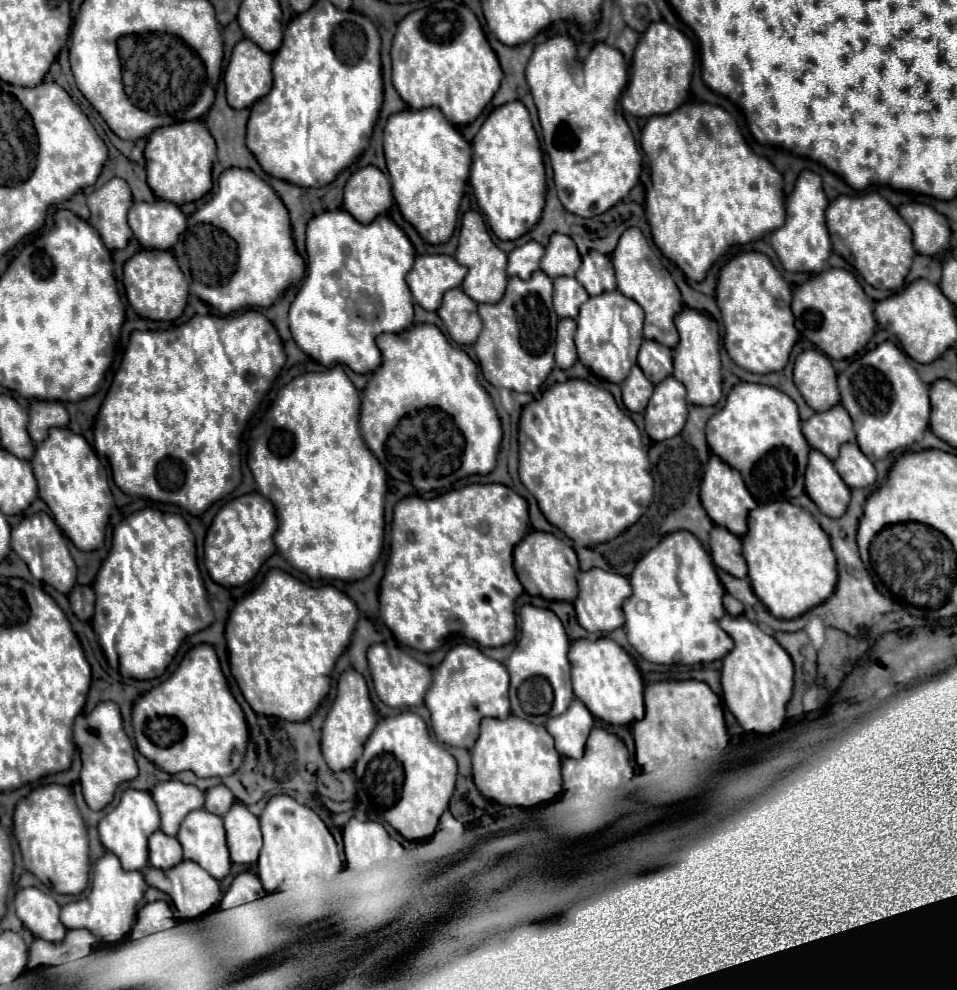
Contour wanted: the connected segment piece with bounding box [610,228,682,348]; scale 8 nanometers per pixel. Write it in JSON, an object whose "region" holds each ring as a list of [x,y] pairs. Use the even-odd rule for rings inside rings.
{"region":[[[628,228],[620,236],[620,242],[618,242],[618,246],[610,258],[612,258],[614,270],[616,270],[618,290],[624,296],[636,300],[646,314],[644,338],[650,338],[650,340],[662,342],[664,346],[674,348],[678,344],[678,332],[674,326],[674,316],[682,310],[682,296],[680,296],[680,290],[678,290],[676,282],[672,280],[670,272],[662,266],[662,262],[658,260],[658,256],[650,248],[650,244],[644,238],[644,234],[640,232],[640,228]]]}

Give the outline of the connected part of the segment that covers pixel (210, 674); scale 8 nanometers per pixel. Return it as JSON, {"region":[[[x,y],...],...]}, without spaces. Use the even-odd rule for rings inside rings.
{"region":[[[210,644],[194,646],[168,680],[134,702],[132,728],[140,754],[158,768],[168,774],[190,770],[200,778],[234,774],[248,742],[244,712],[232,696]]]}

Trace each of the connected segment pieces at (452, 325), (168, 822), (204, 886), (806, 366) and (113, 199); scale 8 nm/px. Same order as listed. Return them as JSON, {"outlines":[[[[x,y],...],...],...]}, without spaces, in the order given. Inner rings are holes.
{"outlines":[[[[460,288],[448,290],[444,294],[442,306],[438,308],[438,316],[442,318],[450,338],[460,346],[474,344],[482,330],[482,320],[476,308],[476,302]]],[[[166,780],[156,784],[152,798],[160,810],[160,830],[170,836],[178,834],[178,826],[182,824],[186,814],[204,806],[204,792],[180,780]]],[[[182,860],[178,866],[172,866],[170,870],[154,870],[152,866],[146,866],[142,874],[144,874],[148,886],[158,888],[172,898],[172,902],[174,902],[182,920],[198,918],[200,914],[212,910],[222,898],[218,880],[212,878],[210,874],[206,874],[206,870],[202,870],[196,862],[190,862],[190,860]]],[[[804,350],[794,362],[794,384],[806,404],[816,412],[826,412],[840,402],[836,370],[832,360],[820,350]]],[[[122,178],[108,180],[102,188],[88,196],[90,224],[100,232],[108,250],[126,248],[132,230],[126,222],[132,194]]]]}

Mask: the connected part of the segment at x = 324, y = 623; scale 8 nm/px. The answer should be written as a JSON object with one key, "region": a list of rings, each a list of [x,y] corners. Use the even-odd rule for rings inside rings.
{"region":[[[270,570],[262,584],[236,602],[226,622],[226,644],[230,652],[230,670],[246,702],[254,712],[276,716],[288,722],[304,722],[318,708],[330,690],[330,674],[340,654],[350,644],[358,620],[356,604],[334,586],[312,588],[294,580],[290,574]]]}

